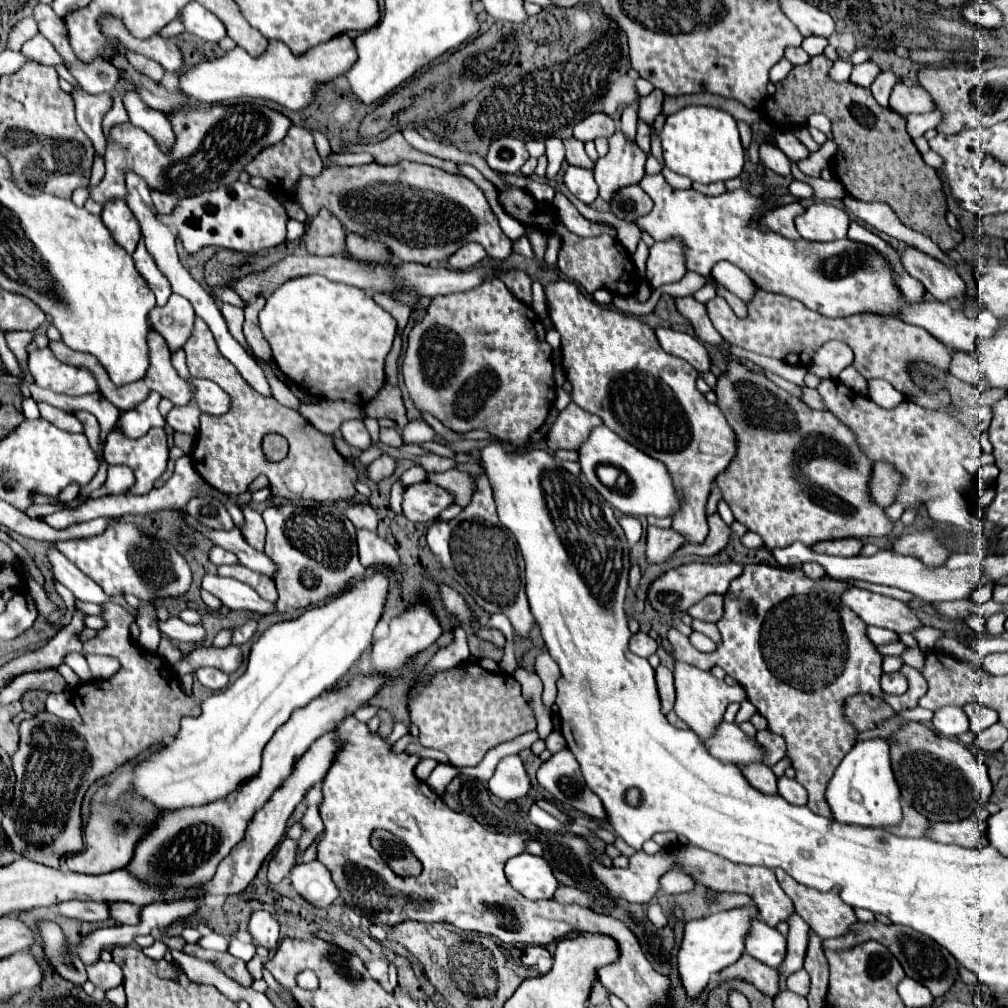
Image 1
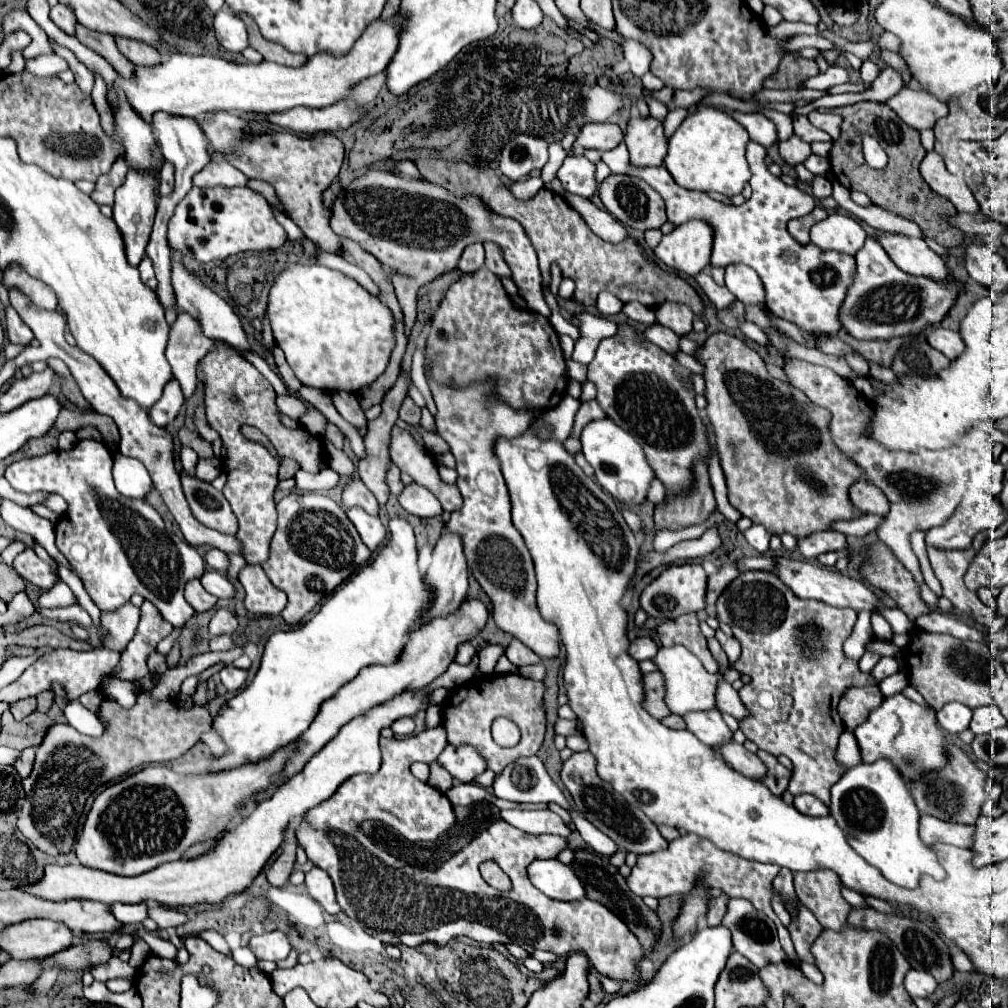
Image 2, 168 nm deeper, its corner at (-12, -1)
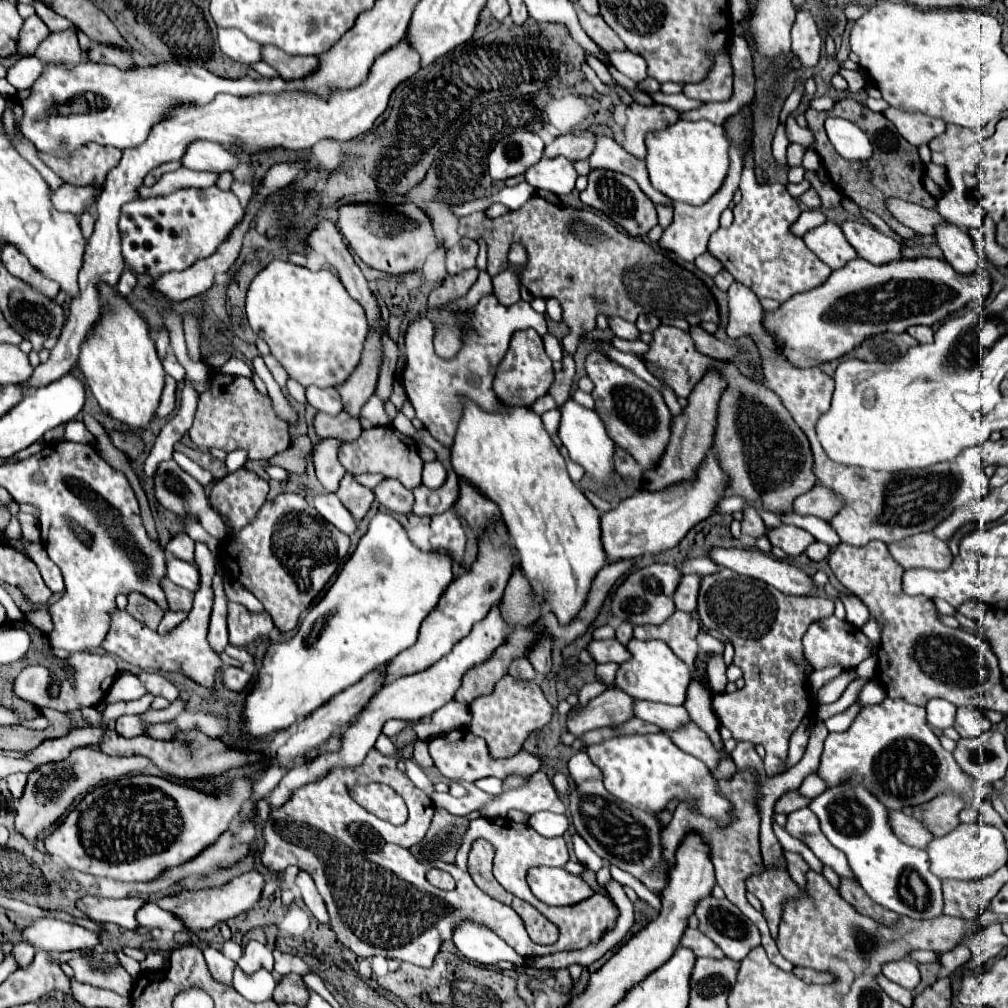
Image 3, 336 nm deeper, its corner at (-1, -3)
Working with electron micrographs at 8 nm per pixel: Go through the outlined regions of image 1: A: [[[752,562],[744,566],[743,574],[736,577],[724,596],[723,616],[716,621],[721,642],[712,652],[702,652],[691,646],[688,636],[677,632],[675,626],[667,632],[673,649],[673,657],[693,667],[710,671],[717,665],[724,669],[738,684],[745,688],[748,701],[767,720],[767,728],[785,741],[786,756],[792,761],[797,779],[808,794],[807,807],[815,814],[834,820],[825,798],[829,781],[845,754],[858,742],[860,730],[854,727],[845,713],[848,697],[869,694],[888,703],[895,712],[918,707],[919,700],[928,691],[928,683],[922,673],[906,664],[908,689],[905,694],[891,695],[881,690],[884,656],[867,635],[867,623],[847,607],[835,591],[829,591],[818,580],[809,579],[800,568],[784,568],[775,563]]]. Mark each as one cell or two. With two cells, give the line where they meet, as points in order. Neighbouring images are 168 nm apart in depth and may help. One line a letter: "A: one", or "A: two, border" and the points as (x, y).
A: one

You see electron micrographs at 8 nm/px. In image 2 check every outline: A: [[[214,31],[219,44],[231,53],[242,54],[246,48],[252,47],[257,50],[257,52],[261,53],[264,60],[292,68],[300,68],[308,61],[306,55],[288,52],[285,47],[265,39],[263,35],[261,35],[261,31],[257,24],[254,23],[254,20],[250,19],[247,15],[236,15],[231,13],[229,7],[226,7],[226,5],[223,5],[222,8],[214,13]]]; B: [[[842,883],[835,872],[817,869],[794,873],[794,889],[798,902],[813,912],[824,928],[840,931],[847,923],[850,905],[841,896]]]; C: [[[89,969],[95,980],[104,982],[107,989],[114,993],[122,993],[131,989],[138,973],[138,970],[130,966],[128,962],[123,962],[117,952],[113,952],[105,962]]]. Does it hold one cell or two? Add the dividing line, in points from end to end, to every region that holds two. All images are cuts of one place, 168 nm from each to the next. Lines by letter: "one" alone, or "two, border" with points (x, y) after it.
A: two, border (240, 15), (239, 17), (247, 29), (250, 46)
B: one
C: two, border (104, 982), (112, 978), (121, 977), (128, 979), (133, 984)

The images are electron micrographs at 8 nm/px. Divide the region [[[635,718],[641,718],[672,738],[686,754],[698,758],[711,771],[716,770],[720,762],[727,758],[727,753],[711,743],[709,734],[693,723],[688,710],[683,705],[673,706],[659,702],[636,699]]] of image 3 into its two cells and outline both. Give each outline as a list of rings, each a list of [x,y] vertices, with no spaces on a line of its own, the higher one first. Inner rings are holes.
[[[636,699],[634,706],[635,718],[641,718],[665,731],[677,731],[693,723],[688,710],[683,705],[673,706],[659,702]]]
[[[694,723],[677,731],[665,731],[664,733],[670,736],[674,744],[682,751],[700,759],[711,771],[716,770],[719,763],[728,756],[723,749],[714,746],[709,734]]]

